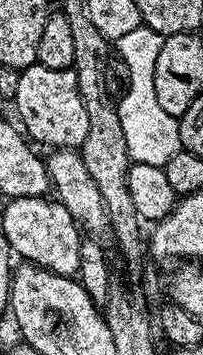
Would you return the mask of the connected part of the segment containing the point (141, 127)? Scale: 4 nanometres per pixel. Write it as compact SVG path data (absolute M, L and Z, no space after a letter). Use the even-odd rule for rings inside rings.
M145 28L132 31L128 36L124 36L118 43L117 49L122 49L122 62L130 66L130 87L126 90L126 99L117 103L120 124L124 124L124 140L128 140L128 152L130 153L131 163L152 164L153 166L165 167L172 156L180 148L180 132L178 131L178 119L168 116L164 108L158 106L156 100L156 88L154 87L154 65L156 56L162 47L163 35L153 33Z

